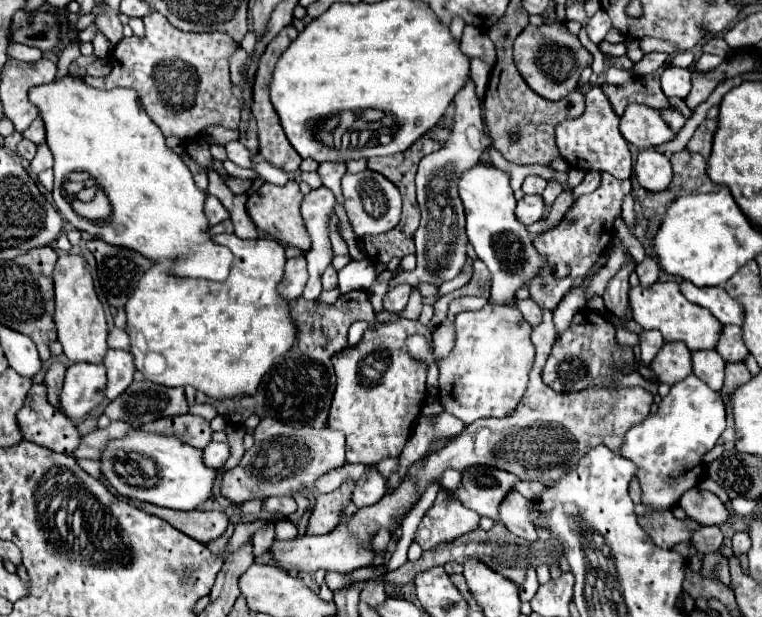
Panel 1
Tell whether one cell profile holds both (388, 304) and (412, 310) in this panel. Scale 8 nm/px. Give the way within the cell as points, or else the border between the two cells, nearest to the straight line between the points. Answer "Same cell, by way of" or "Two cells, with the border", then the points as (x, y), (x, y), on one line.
Two cells, with the border (399, 317), (400, 313), (405, 309), (405, 306), (407, 306), (407, 302), (409, 301), (411, 292), (413, 291), (413, 287)

